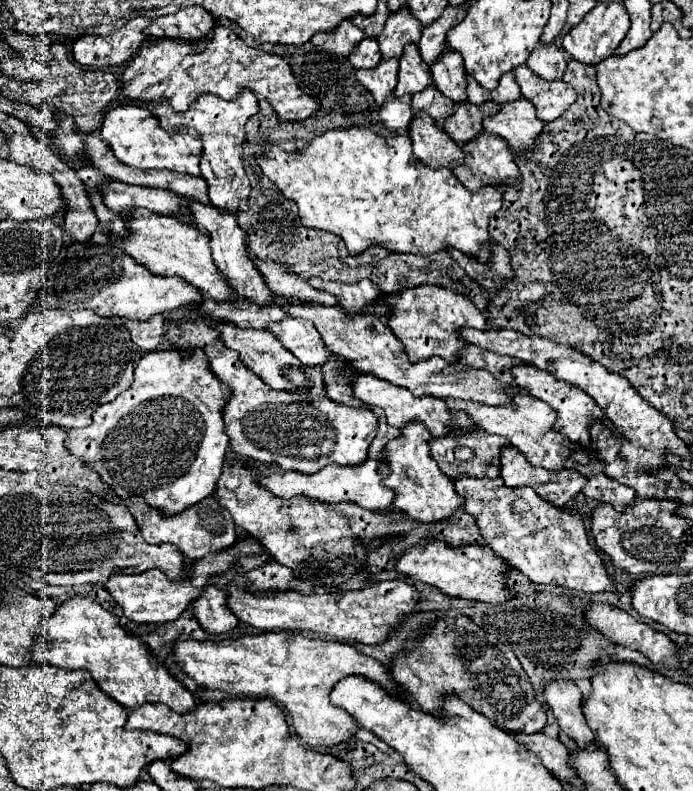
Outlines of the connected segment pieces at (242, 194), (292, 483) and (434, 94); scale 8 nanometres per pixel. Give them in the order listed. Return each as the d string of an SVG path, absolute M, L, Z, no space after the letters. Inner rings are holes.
M241 92L241 96L233 102L221 100L217 96L201 96L197 104L189 112L175 114L169 104L153 104L151 110L165 130L179 128L195 128L203 140L203 156L201 156L201 174L209 186L209 200L213 206L235 214L249 210L247 198L251 192L249 178L243 168L243 144L245 144L245 124L251 116L259 114L259 102L253 92Z
M365 460L363 464L357 464L357 466L329 464L327 468L323 468L321 472L317 472L313 476L305 476L301 472L281 472L281 468L277 468L275 464L271 464L271 466L261 464L259 470L265 474L261 478L261 484L281 498L311 496L313 500L321 500L327 504L355 502L373 512L387 512L395 500L393 490L383 486L383 480L389 476L389 466L383 460Z
M429 86L425 92L413 96L413 114L419 116L421 112L431 116L437 124L443 124L453 114L453 102L447 96L441 96L437 88Z

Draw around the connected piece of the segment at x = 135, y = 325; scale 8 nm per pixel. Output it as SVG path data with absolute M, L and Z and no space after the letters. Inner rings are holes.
M155 314L149 320L141 322L141 320L123 320L123 326L129 330L131 340L143 348L143 350L155 350L161 342L161 336L165 334L165 326L163 326L163 314Z

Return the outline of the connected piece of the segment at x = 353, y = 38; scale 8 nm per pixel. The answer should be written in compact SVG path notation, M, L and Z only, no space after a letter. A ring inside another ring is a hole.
M347 20L345 24L339 24L337 32L331 32L331 34L319 32L319 36L313 36L311 42L327 52L347 58L363 38L365 34L351 20Z

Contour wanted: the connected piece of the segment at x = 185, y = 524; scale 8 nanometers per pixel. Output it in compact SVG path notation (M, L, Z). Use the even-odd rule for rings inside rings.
M209 496L209 500L195 504L193 508L189 508L177 516L169 516L169 518L161 516L161 512L157 512L155 508L149 508L149 504L145 504L145 500L133 498L131 514L133 514L143 538L149 544L173 544L185 558L191 558L191 560L201 560L209 552L227 550L237 540L237 530L235 530L233 518L229 516L227 508L221 508L217 504L215 496Z

